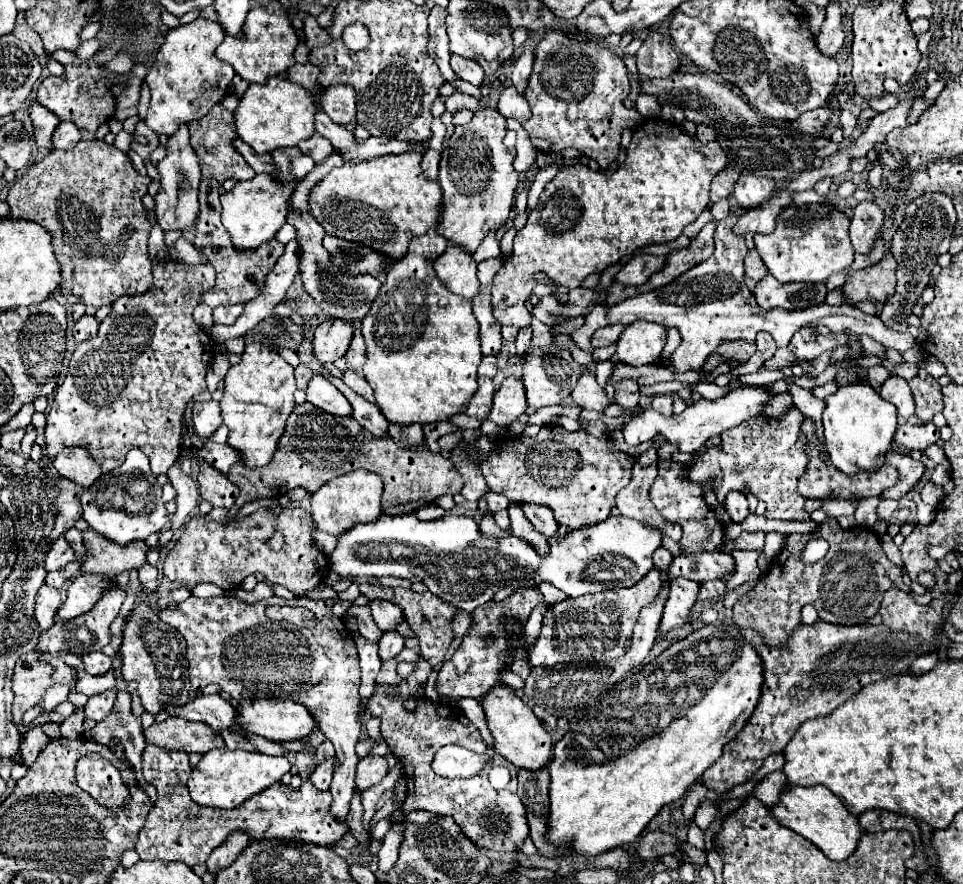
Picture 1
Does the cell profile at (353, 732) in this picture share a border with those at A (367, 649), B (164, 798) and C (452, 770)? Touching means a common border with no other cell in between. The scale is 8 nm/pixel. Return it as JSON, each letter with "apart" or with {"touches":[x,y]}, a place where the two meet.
{"A":{"touches":[360,671]},"B":{"touches":[330,810]},"C":"apart"}

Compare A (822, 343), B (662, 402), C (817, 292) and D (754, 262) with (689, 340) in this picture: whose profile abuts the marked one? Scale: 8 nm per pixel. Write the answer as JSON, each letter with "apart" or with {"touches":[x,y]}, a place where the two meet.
{"A":{"touches":[798,330]},"B":"apart","C":{"touches":[782,307]},"D":{"touches":[743,263]}}

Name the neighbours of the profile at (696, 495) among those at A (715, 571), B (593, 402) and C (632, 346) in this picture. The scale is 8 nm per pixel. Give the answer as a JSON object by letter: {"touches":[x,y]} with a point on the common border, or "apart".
{"A":{"touches":[701,551]},"B":"apart","C":"apart"}

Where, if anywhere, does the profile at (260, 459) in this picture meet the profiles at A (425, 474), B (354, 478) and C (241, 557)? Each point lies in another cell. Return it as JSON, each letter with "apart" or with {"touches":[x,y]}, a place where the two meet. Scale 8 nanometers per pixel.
{"A":{"touches":[268,462]},"B":"apart","C":"apart"}

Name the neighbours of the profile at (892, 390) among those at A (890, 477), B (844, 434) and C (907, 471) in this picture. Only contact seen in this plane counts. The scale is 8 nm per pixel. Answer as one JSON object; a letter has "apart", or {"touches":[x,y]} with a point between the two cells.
{"A":"apart","B":{"touches":[888,401]},"C":"apart"}

